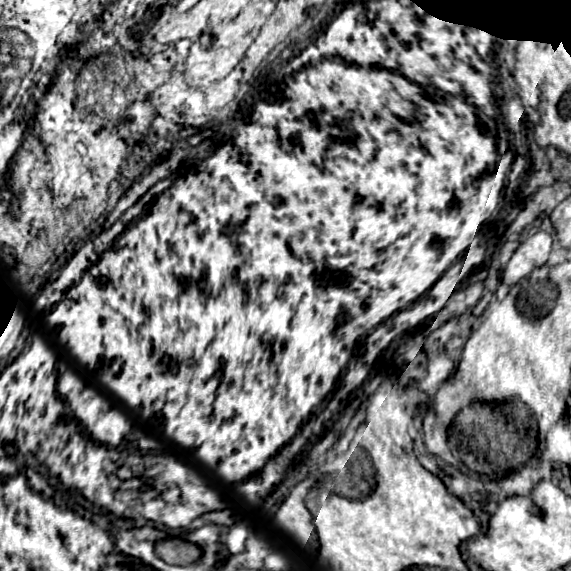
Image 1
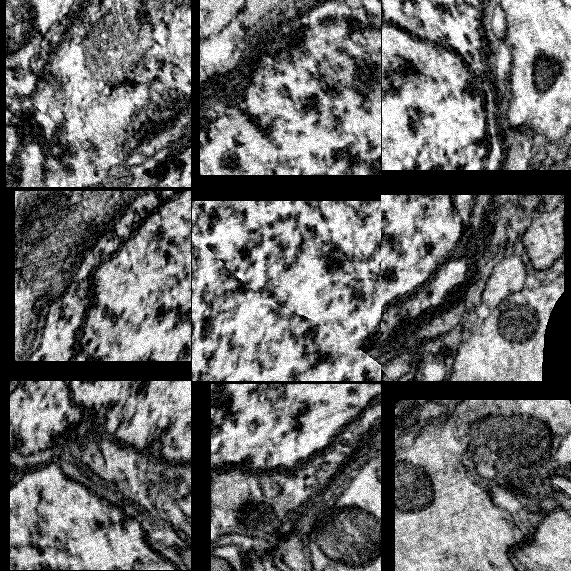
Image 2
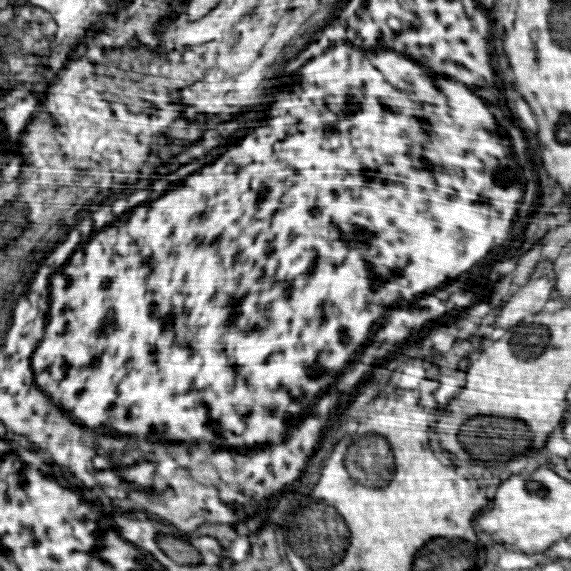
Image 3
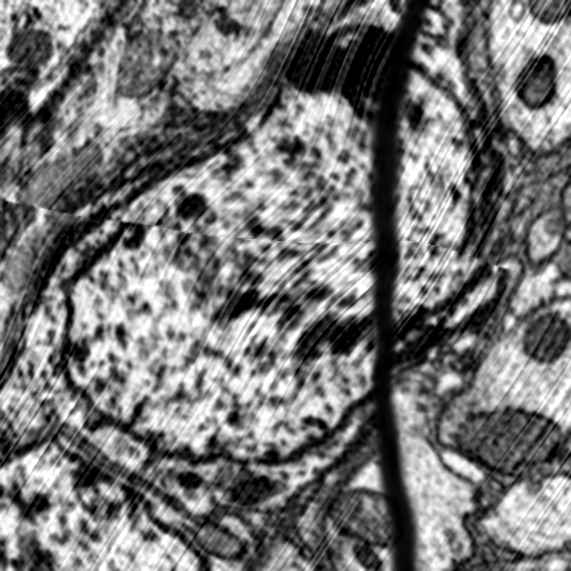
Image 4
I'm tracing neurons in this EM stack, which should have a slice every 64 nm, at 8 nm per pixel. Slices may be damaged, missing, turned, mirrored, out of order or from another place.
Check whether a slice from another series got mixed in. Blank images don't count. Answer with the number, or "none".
none

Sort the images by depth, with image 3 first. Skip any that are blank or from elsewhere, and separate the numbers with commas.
3, 1, 2, 4

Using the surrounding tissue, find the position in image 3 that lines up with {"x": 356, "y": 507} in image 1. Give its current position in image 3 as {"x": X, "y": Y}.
{"x": 381, "y": 493}

